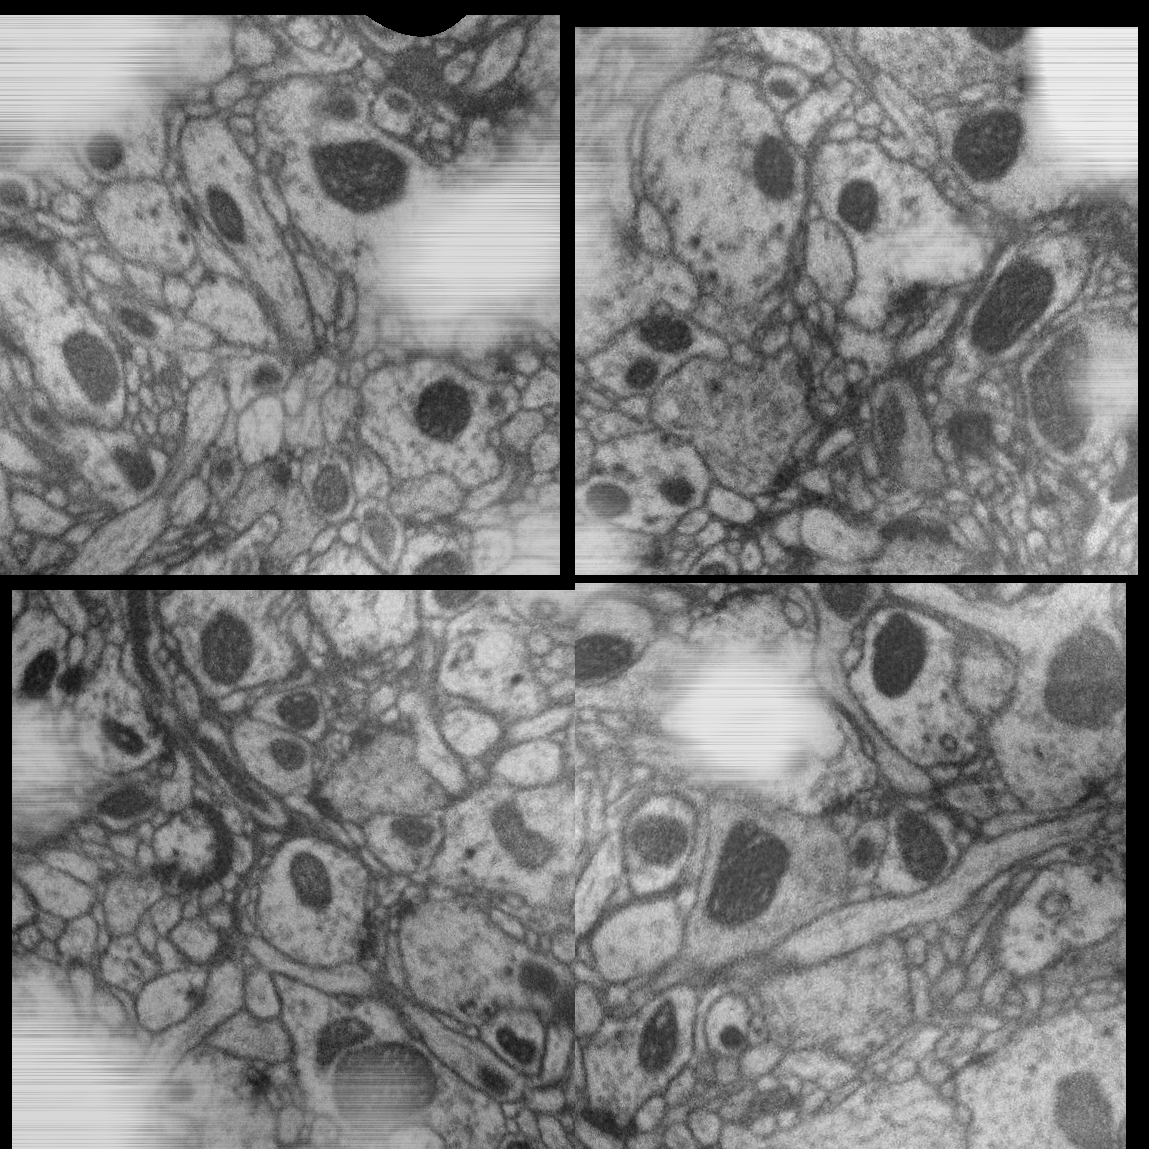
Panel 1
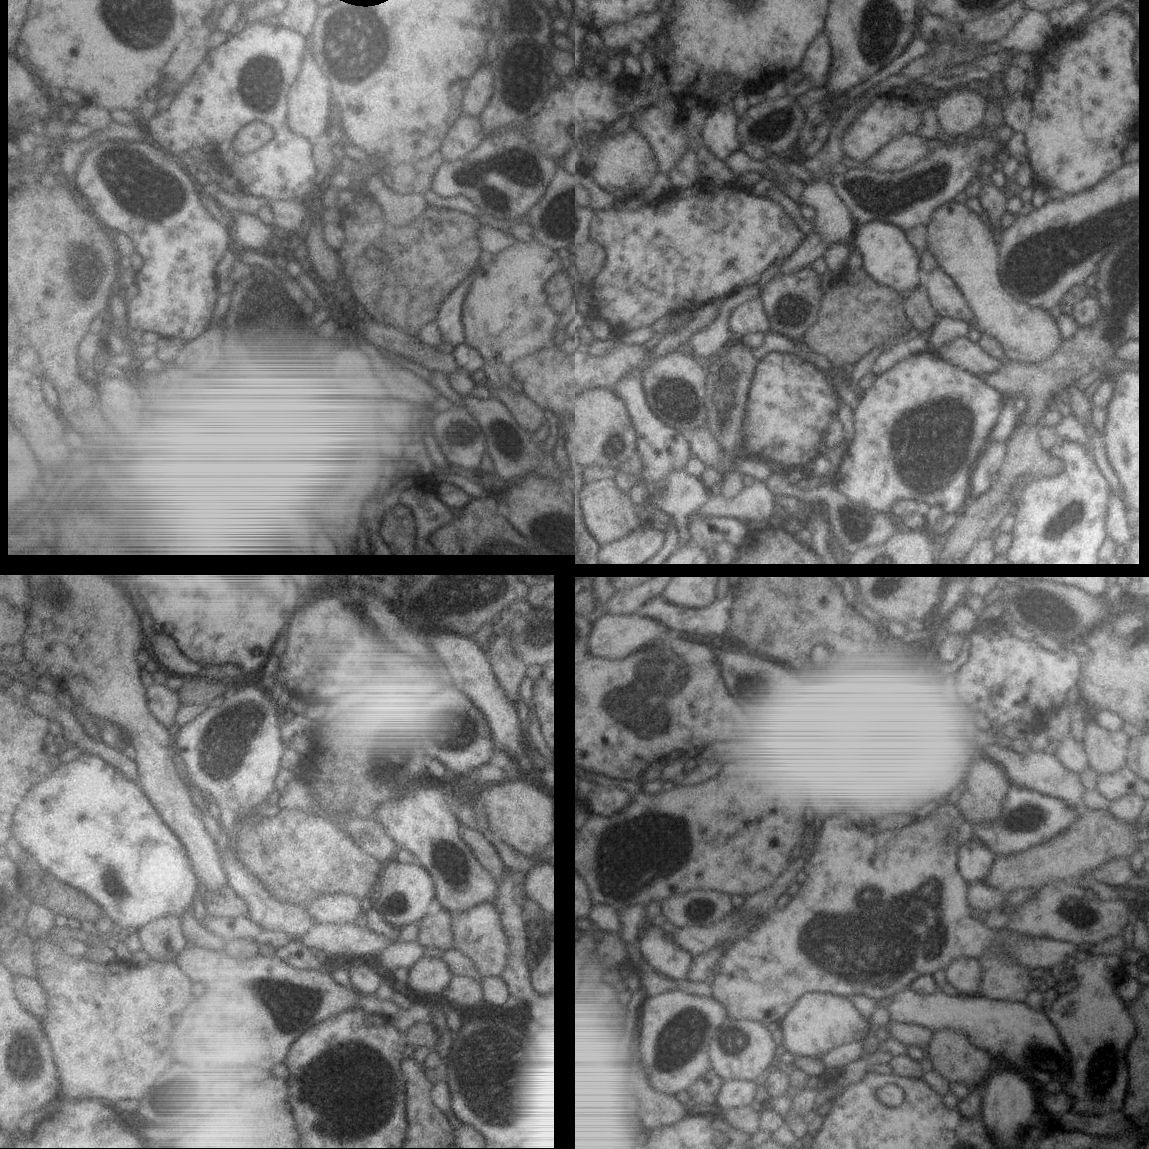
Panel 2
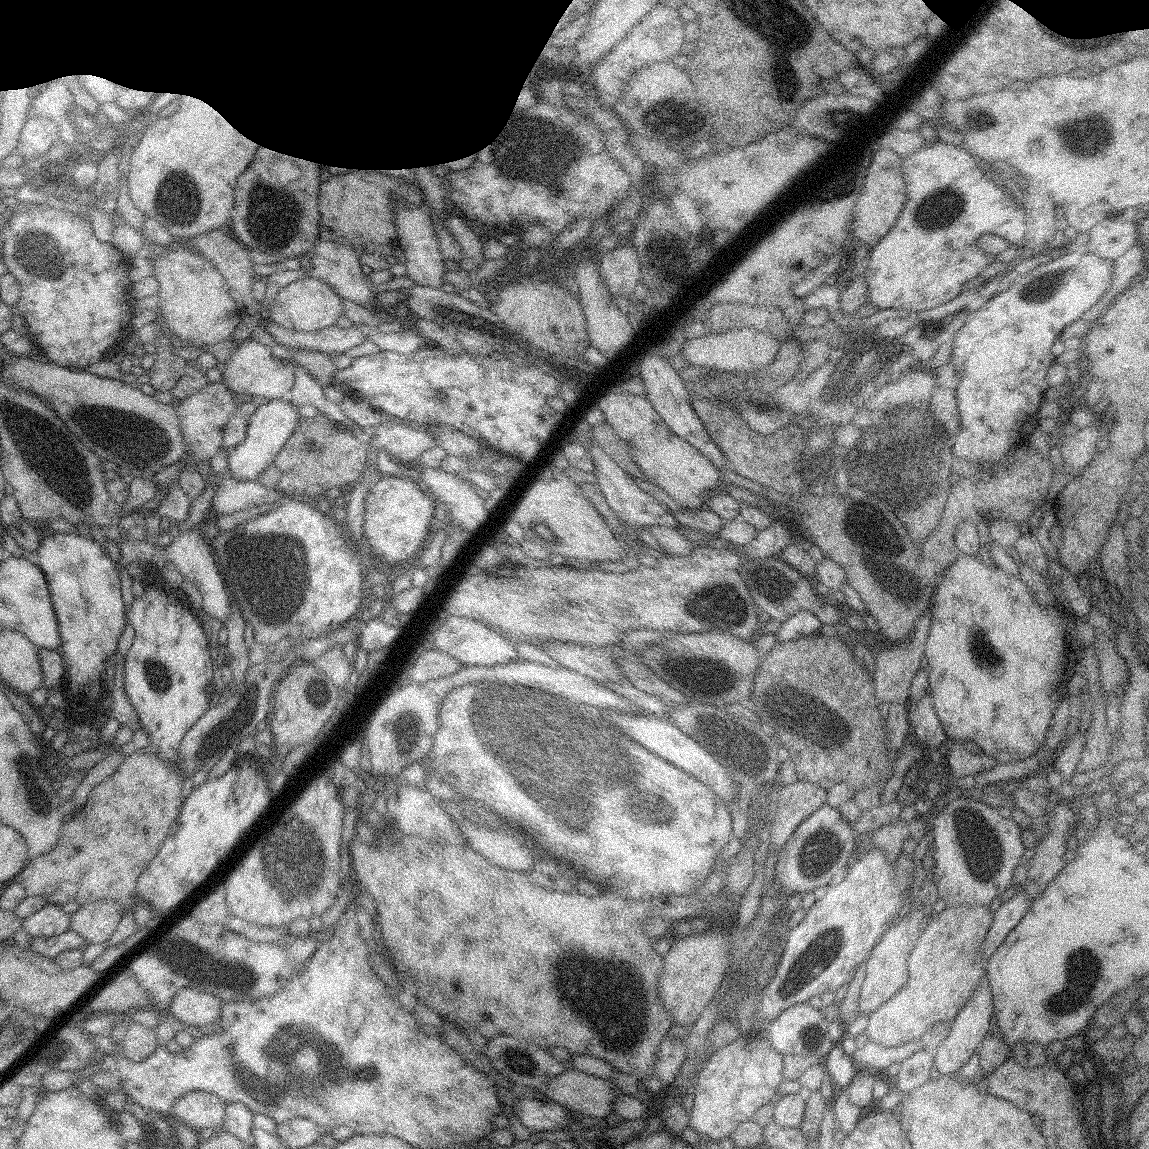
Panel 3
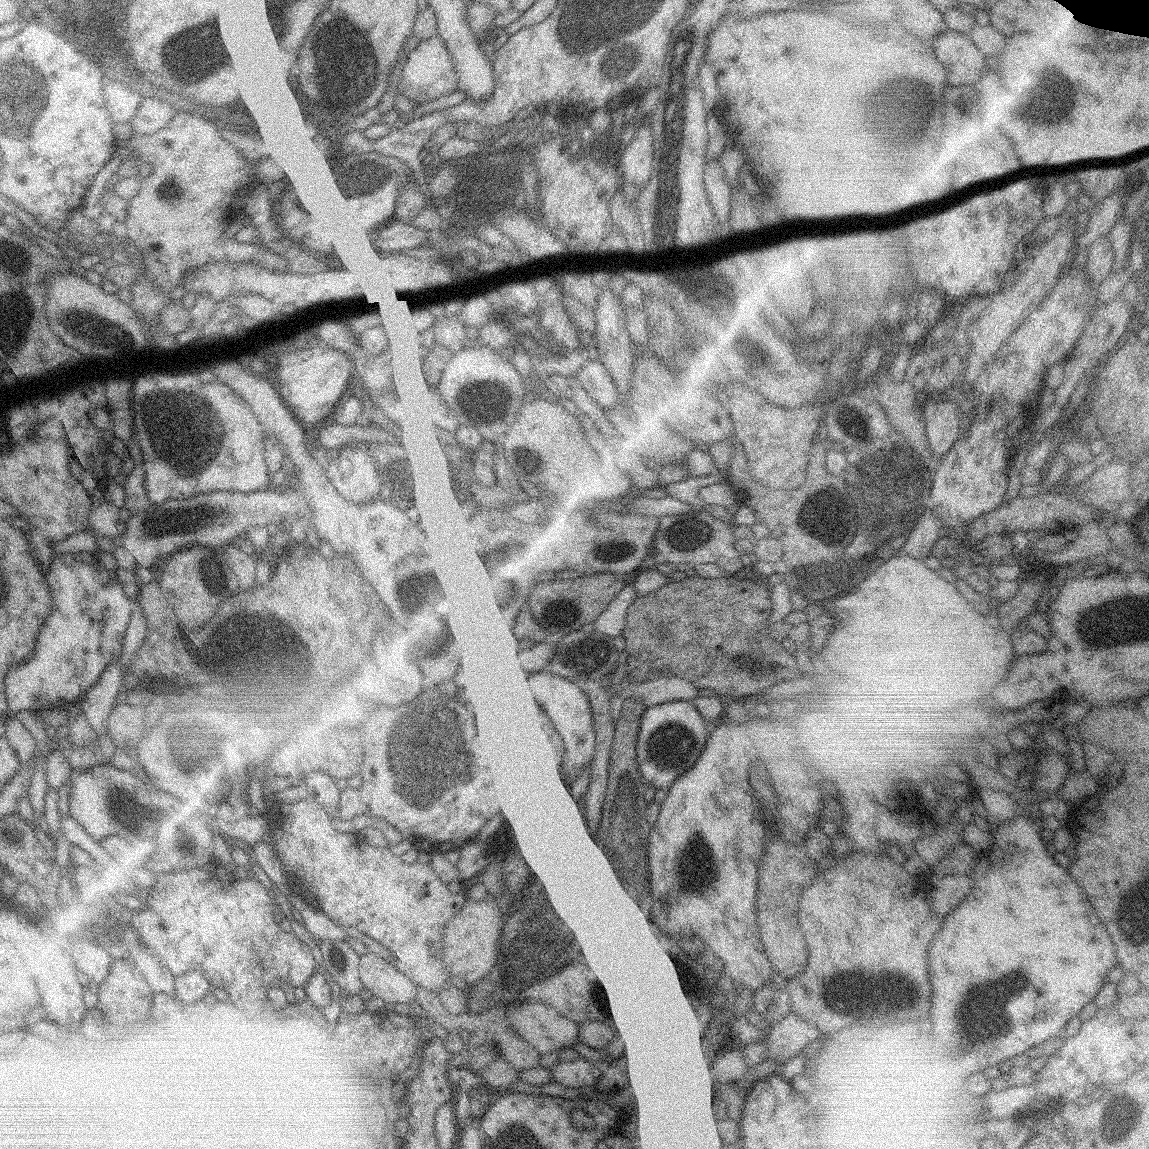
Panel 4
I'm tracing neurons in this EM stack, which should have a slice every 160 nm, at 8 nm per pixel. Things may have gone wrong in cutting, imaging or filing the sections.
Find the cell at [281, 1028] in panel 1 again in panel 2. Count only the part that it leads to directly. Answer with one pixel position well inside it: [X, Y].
[1095, 837]

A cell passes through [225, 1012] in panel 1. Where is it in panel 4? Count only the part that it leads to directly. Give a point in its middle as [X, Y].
[127, 724]

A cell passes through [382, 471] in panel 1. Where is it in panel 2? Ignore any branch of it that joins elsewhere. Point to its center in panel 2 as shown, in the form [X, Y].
[750, 317]

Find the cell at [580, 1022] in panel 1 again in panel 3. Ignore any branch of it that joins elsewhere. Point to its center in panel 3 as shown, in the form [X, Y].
[668, 1055]

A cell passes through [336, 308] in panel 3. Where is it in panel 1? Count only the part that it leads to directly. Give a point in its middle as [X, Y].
[234, 312]

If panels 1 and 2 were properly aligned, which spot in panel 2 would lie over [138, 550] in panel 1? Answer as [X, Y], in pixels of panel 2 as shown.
[1014, 346]

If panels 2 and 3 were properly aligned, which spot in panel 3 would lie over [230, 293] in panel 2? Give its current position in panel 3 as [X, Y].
[948, 390]

